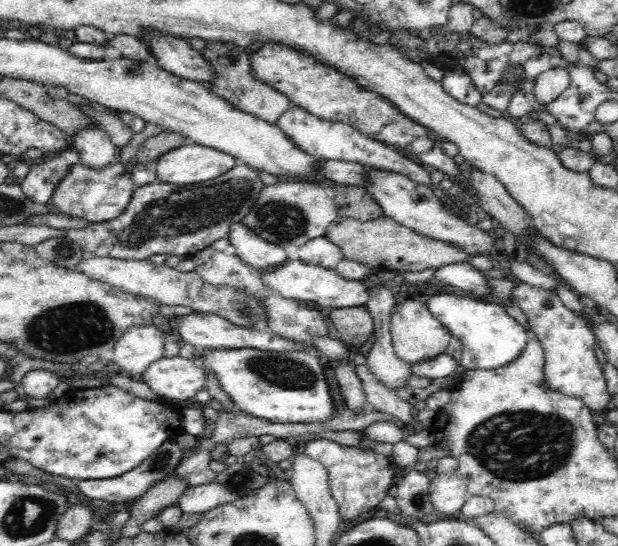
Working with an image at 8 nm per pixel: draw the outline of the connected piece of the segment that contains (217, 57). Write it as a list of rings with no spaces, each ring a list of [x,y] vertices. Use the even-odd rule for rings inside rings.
[[[208,42],[202,54],[215,68],[217,76],[213,81],[205,83],[212,92],[230,100],[235,107],[244,112],[259,116],[271,123],[276,122],[284,111],[289,109],[290,99],[283,92],[275,90],[270,84],[259,80],[254,75],[253,60],[245,51],[241,51],[238,45],[232,43]]]

